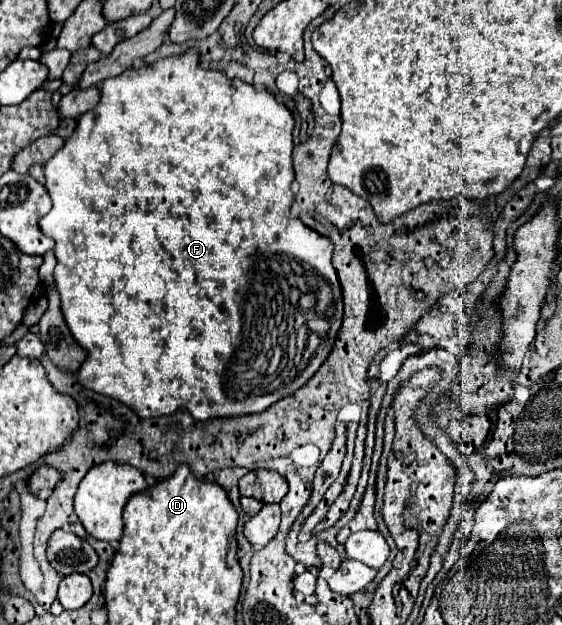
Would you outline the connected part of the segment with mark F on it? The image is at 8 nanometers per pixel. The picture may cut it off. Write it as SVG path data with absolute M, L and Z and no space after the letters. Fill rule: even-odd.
M187 51L185 55L179 55L179 57L167 57L167 59L161 59L153 65L147 65L143 69L129 69L125 71L123 75L117 75L113 79L107 79L101 83L101 103L91 111L91 113L85 113L79 117L79 123L77 123L77 129L75 133L65 141L65 145L45 163L45 175L47 175L47 191L51 195L51 201L53 201L53 209L39 219L39 227L43 229L43 233L47 237L53 237L55 241L55 257L57 257L57 267L55 267L55 285L59 287L59 295L61 295L61 311L63 311L63 317L75 337L75 341L87 351L87 359L83 361L77 377L79 377L79 383L85 387L85 389L93 389L95 393L101 393L105 397L113 397L115 401L121 401L125 403L125 407L133 409L139 417L143 419L149 419L149 417L163 417L163 415L171 415L179 409L183 411L189 411L193 415L195 421L207 421L207 419L217 419L217 417L243 417L243 415L255 415L255 413L263 413L265 409L269 409L273 403L281 401L283 397L289 397L293 395L297 389L301 389L317 371L319 367L323 365L325 359L313 359L313 361L295 361L295 347L293 347L293 337L295 335L287 335L287 343L285 343L285 333L293 333L291 329L291 319L295 315L295 305L299 301L299 297L303 295L303 291L319 291L319 289L329 289L331 291L331 303L335 307L333 311L333 321L331 321L331 329L329 329L329 341L335 339L339 327L341 327L341 321L343 321L343 293L341 293L341 285L339 285L339 279L337 279L337 271L331 263L331 257L333 257L333 243L327 239L327 237L321 237L317 231L305 227L305 223L299 219L299 217L293 217L289 213L289 207L295 199L295 193L291 191L291 183L293 183L293 165L291 165L291 151L293 151L293 115L291 111L279 103L275 99L273 93L269 91L257 91L253 85L245 83L245 81L239 81L239 79L229 79L225 77L223 73L219 71L203 71L199 69L199 61L197 61L197 53L195 51ZM307 281L315 281L315 287L309 287Z

